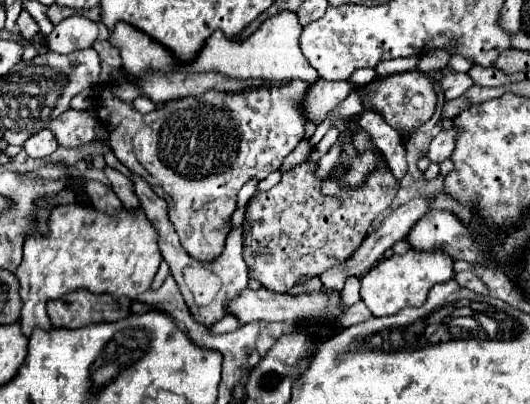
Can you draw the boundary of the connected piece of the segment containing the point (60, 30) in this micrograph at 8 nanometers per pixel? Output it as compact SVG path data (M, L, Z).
M66 17L50 33L50 51L72 53L76 49L92 47L98 39L98 25L86 17Z

